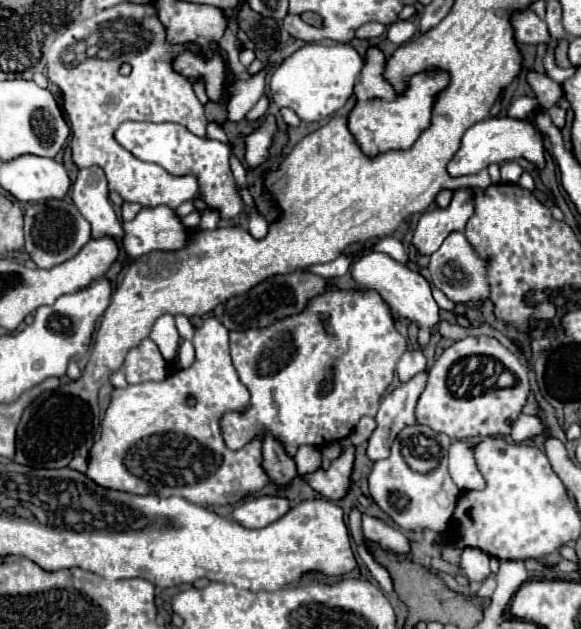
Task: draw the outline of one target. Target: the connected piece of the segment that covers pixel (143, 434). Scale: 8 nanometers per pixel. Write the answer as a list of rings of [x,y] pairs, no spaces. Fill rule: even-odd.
[[[211,315],[195,331],[193,345],[197,351],[197,359],[189,369],[175,371],[163,381],[145,381],[127,385],[125,389],[113,389],[109,407],[101,423],[101,439],[89,453],[87,477],[97,481],[97,485],[137,495],[177,495],[205,507],[237,503],[239,497],[243,499],[255,495],[269,483],[269,477],[265,477],[265,471],[261,469],[261,443],[251,441],[249,445],[245,445],[245,449],[231,451],[227,449],[221,435],[221,415],[239,407],[247,407],[249,403],[249,391],[245,389],[245,385],[241,385],[229,357],[229,331],[217,317]],[[189,395],[195,397],[195,405],[187,405]]]

